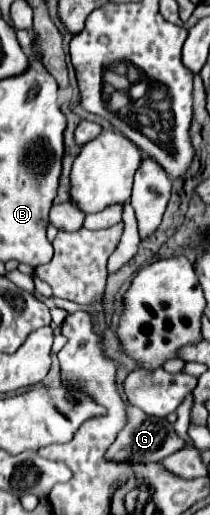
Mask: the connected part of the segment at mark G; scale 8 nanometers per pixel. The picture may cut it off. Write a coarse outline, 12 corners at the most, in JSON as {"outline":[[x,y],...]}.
{"outline":[[135,406],[105,460],[151,464],[181,450],[165,418]]}

